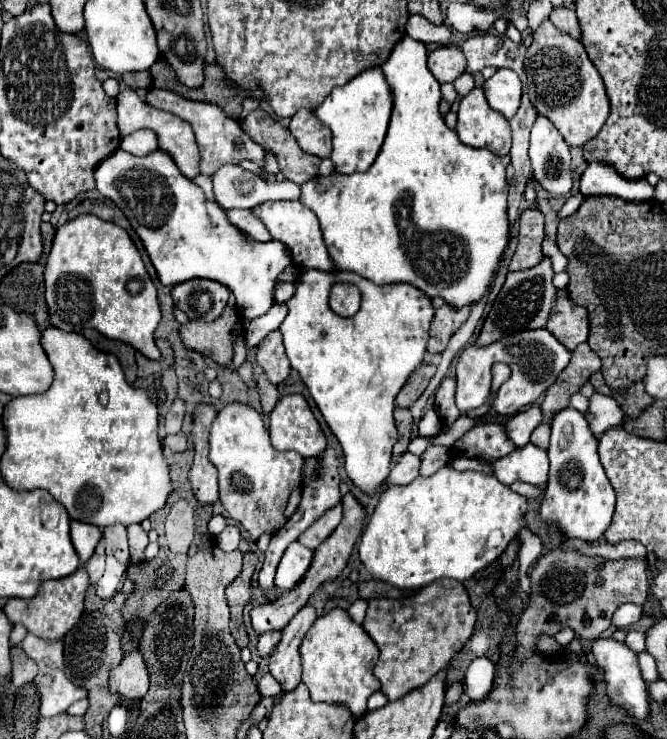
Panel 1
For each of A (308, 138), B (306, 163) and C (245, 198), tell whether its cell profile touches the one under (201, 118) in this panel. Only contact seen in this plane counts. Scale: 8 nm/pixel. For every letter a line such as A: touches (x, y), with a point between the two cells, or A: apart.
A: apart
B: touches (251, 137)
C: touches (223, 166)

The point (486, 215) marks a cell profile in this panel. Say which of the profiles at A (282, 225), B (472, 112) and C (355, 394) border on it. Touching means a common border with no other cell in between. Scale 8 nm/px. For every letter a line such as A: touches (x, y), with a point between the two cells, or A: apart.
A: touches (320, 232)
B: touches (478, 147)
C: touches (386, 283)

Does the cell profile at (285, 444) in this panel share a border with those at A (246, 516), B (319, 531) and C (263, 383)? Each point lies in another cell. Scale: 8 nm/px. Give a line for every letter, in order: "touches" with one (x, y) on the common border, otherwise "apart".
A: touches (281, 450)
B: apart
C: touches (274, 405)

